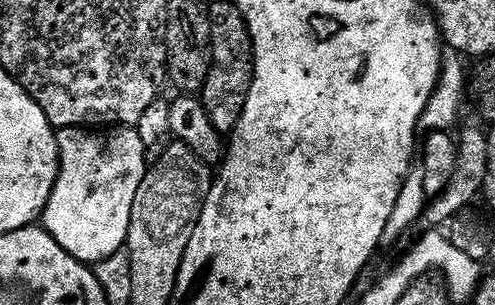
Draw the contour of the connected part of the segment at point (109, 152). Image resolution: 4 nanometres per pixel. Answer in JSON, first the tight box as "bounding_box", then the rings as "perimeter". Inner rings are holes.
{"bounding_box":[43,127,147,263],"perimeter":[[[74,127],[71,129],[57,129],[55,133],[55,152],[59,158],[59,168],[57,170],[57,181],[53,185],[53,190],[49,196],[49,201],[45,205],[43,214],[43,227],[54,237],[59,243],[59,247],[63,247],[77,261],[86,263],[100,263],[112,257],[116,253],[122,252],[126,239],[129,237],[129,224],[131,223],[131,207],[135,203],[135,195],[139,191],[139,183],[143,183],[145,171],[147,168],[147,160],[145,154],[147,148],[140,141],[136,128],[133,127],[113,127],[108,131],[90,131],[85,127]]]}

